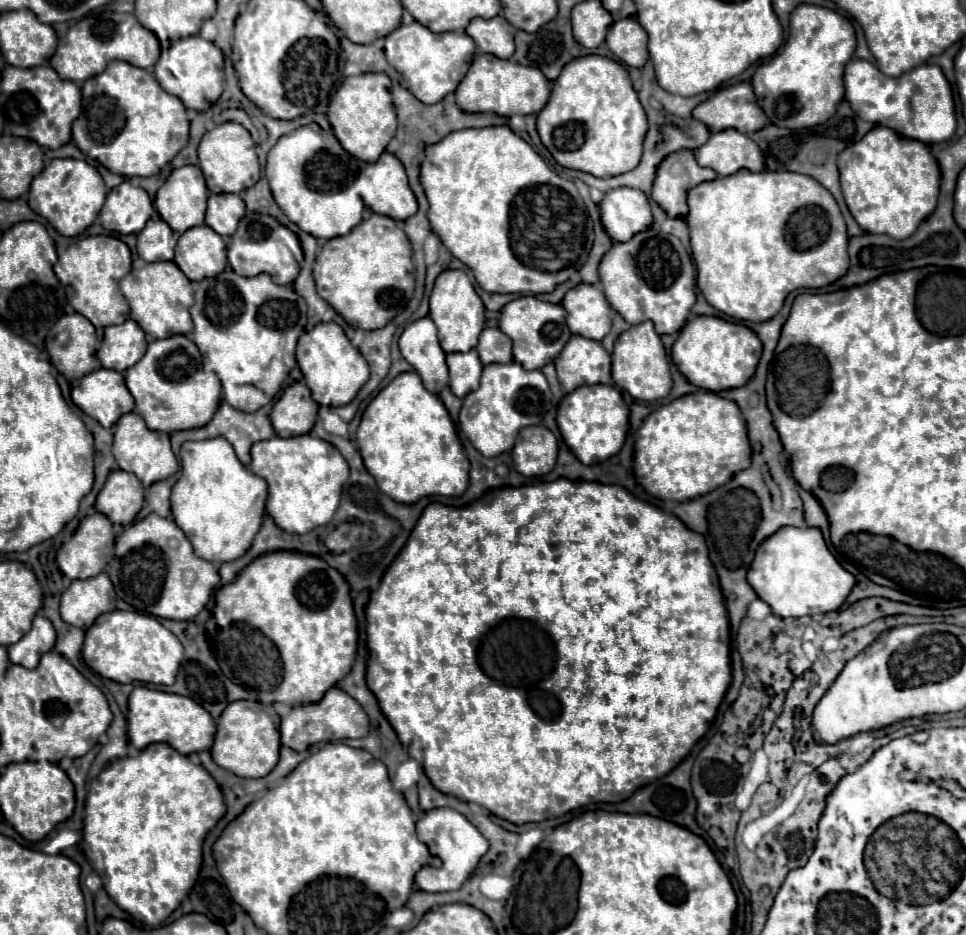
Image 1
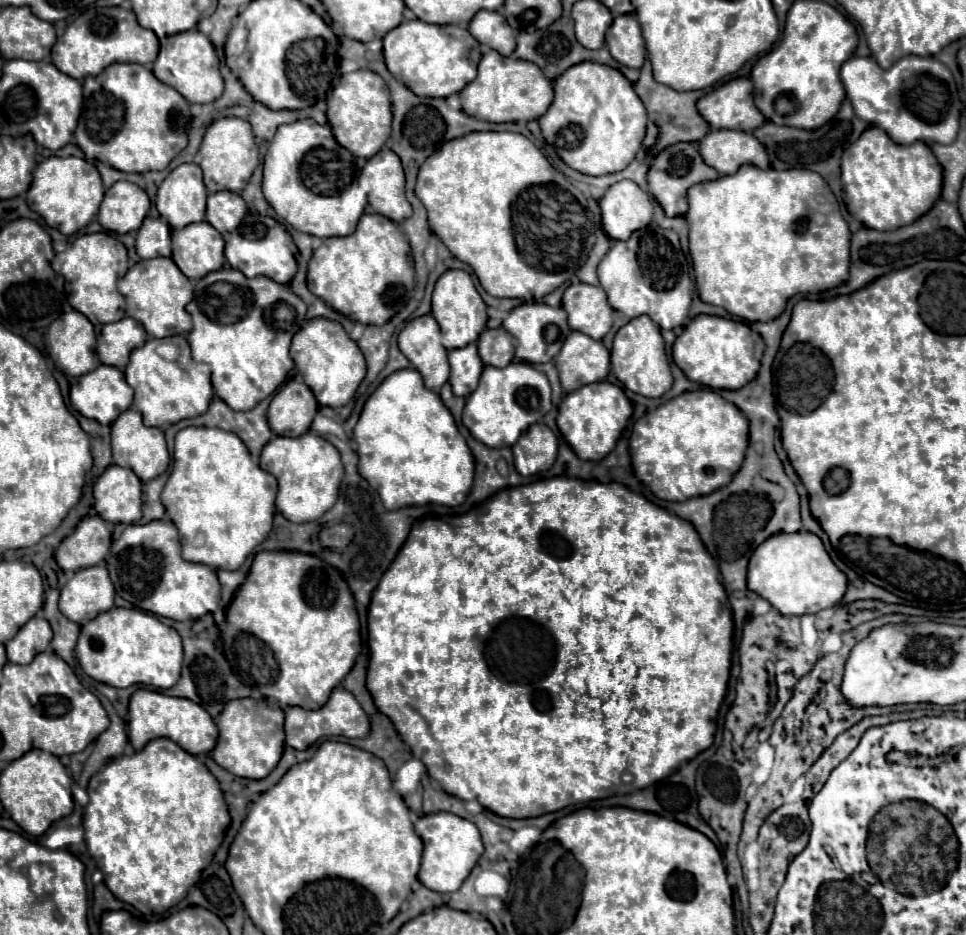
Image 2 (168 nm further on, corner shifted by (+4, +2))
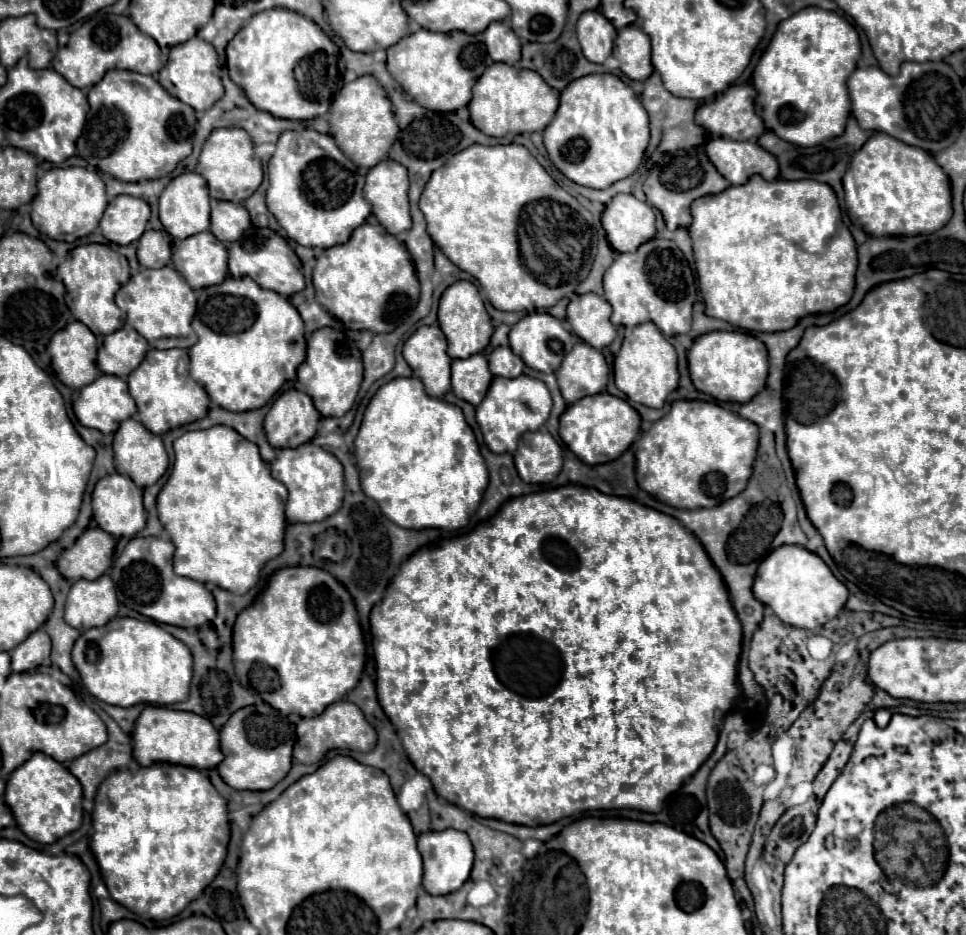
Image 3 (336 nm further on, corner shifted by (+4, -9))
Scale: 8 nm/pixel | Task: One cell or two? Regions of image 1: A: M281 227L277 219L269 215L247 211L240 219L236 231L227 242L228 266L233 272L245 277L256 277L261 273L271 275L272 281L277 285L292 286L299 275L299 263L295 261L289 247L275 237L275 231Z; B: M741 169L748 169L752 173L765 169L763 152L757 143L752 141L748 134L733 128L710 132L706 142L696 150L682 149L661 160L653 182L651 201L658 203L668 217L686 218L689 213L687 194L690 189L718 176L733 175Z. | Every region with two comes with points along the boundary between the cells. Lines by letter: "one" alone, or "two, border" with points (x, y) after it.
A: one
B: two, border (694, 150), (694, 159), (701, 166), (710, 167), (717, 176)

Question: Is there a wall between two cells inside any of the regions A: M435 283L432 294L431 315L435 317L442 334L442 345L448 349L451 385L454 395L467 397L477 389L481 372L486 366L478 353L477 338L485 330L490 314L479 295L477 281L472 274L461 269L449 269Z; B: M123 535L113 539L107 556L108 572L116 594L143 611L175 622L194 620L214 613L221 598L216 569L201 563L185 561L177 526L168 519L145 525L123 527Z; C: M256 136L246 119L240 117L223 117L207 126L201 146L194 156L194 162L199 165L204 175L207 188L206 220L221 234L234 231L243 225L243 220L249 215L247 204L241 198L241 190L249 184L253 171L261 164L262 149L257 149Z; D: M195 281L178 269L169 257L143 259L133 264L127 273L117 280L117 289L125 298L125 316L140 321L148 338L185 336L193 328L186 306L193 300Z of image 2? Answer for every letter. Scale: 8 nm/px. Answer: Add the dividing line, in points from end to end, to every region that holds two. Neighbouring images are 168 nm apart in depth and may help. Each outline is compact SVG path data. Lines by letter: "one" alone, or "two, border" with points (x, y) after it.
A: two, border (475, 343), (470, 342), (448, 350)
B: one
C: two, border (239, 192), (223, 189), (208, 194)
D: one

